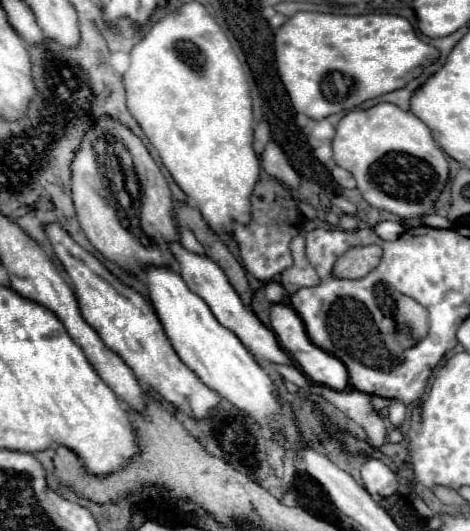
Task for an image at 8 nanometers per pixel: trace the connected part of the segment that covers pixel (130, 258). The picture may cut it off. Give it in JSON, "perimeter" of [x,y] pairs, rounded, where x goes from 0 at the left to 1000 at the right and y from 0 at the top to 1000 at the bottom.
{"perimeter":[[[215,224],[202,239],[181,254],[155,311],[151,311],[151,341],[155,341],[155,382],[164,397],[164,412],[172,431],[181,435],[194,461],[236,495],[257,499],[270,514],[291,518],[291,507],[309,503],[368,503],[372,484],[360,473],[360,461],[381,454],[377,446],[377,416],[372,416],[372,375],[364,356],[338,322],[334,307],[309,281],[296,258],[287,258],[270,239],[249,232],[245,224]]]}

